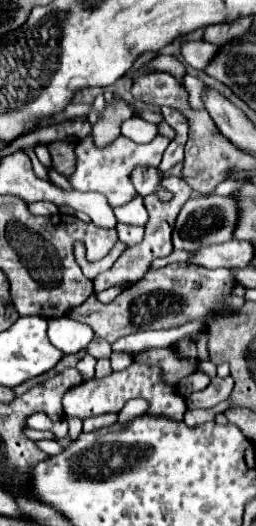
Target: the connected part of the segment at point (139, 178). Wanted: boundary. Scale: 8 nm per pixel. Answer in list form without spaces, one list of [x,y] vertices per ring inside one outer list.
[[[137,166],[131,174],[131,181],[142,197],[153,193],[159,180],[157,167]]]

